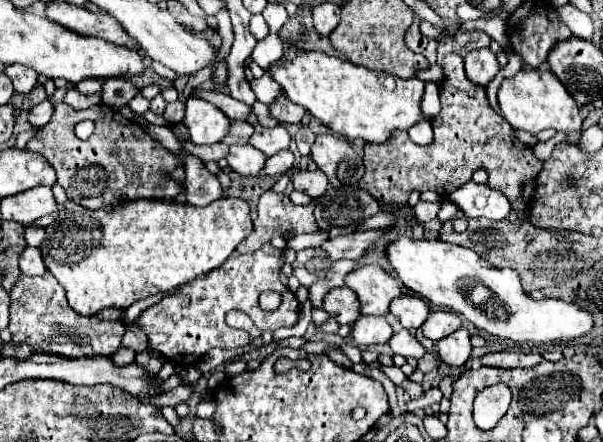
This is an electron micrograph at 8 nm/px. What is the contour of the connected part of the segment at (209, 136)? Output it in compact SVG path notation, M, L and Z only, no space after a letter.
M189 97L183 121L195 145L219 143L229 133L229 117L205 99Z

